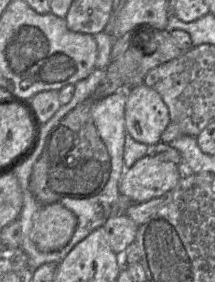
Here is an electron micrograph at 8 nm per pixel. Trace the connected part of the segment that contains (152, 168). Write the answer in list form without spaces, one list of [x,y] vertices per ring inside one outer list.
[[[145,156],[130,168],[125,168],[119,193],[133,203],[146,202],[173,190],[183,175],[181,165],[155,156]]]

